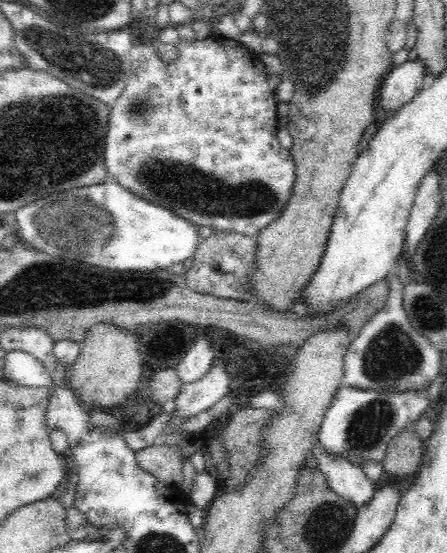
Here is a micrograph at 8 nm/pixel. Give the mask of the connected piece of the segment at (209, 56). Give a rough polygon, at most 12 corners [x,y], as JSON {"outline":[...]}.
{"outline":[[240,40],[133,45],[106,173],[256,236],[292,193]]}

